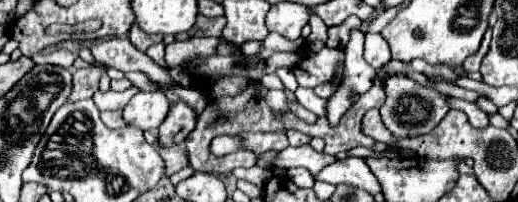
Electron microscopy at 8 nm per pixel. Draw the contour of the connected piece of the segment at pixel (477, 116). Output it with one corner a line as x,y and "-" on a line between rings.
451,99
451,107
467,113
469,123
477,129
485,129
489,125
489,115
483,109
479,109
477,103
469,103
469,101
463,101
463,99

